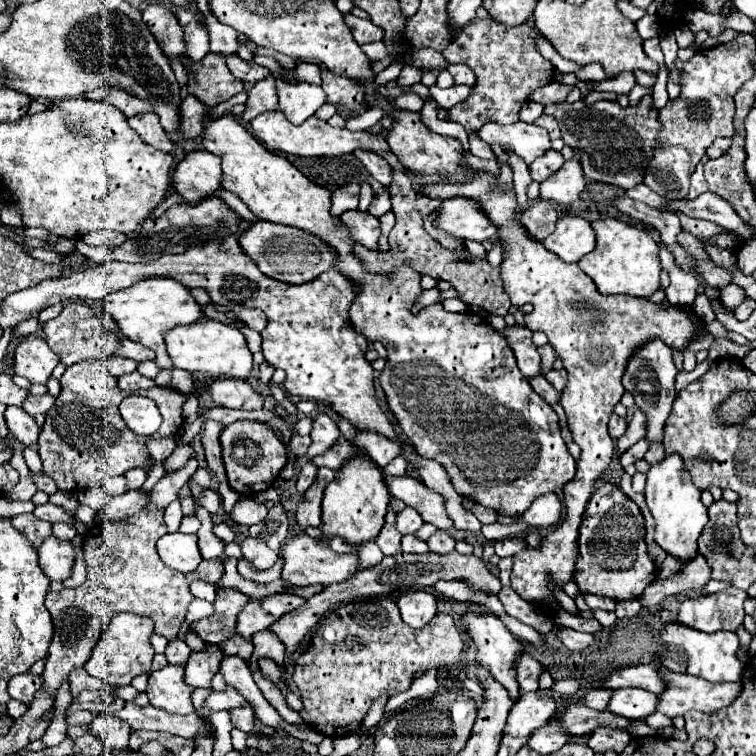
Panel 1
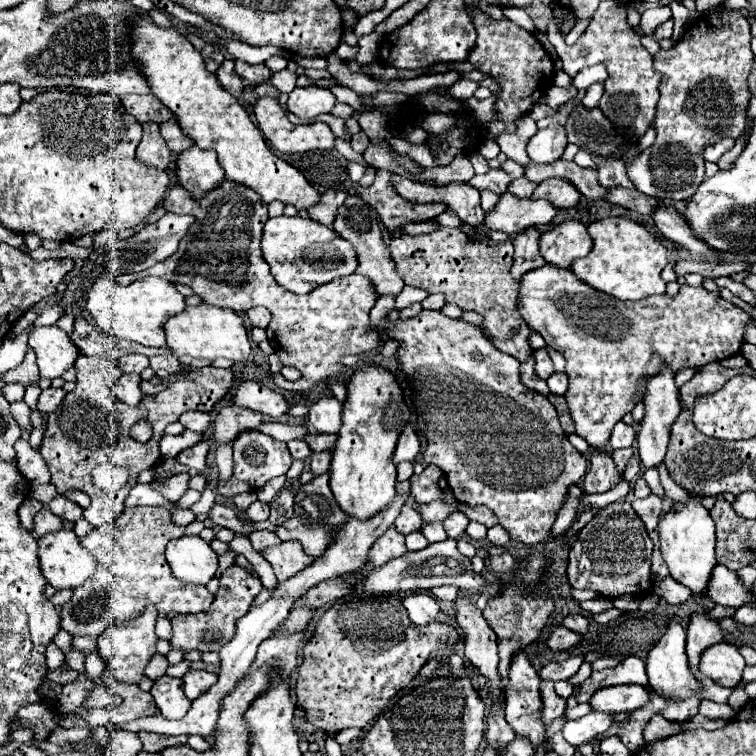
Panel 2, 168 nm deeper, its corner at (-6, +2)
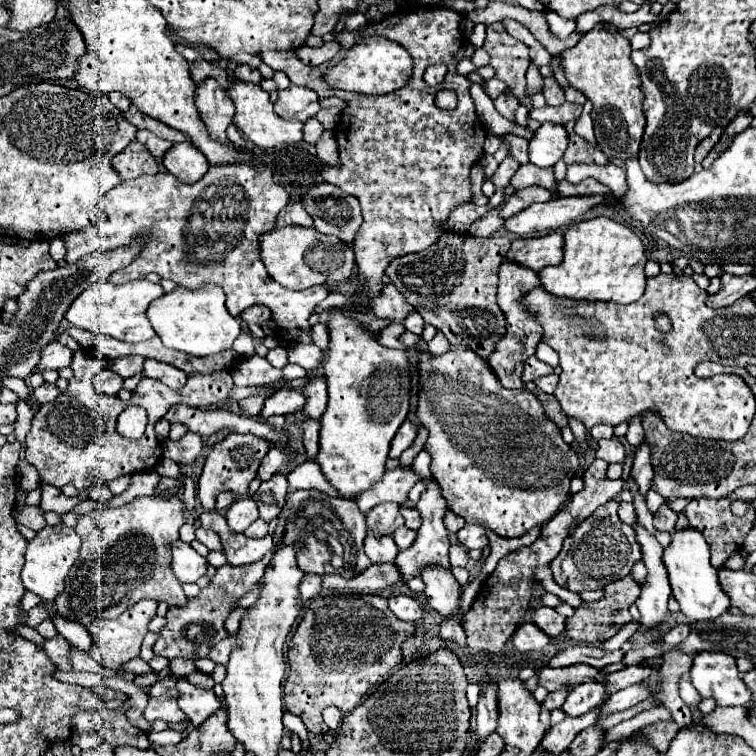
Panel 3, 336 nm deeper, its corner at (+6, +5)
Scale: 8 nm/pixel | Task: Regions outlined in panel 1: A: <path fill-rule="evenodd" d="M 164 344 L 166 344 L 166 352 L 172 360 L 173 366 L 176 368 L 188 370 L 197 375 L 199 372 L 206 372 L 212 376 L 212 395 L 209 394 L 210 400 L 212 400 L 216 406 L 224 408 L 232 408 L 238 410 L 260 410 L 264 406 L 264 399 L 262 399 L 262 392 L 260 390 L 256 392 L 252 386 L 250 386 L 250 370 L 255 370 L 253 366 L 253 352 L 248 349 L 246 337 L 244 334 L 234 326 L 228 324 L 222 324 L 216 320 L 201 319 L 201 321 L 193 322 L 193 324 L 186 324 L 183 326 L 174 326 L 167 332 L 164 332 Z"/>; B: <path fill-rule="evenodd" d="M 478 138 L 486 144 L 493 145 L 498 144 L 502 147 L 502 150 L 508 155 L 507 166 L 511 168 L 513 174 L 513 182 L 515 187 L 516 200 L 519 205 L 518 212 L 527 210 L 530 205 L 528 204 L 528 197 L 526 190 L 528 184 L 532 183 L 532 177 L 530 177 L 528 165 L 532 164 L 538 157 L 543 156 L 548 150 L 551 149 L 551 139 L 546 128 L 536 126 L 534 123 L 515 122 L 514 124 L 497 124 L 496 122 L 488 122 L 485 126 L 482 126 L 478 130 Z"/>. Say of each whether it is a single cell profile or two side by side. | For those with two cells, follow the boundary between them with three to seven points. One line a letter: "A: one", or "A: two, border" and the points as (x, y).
A: two, border (249, 378), (221, 376), (212, 380)
B: two, border (501, 146), (508, 146), (529, 164)

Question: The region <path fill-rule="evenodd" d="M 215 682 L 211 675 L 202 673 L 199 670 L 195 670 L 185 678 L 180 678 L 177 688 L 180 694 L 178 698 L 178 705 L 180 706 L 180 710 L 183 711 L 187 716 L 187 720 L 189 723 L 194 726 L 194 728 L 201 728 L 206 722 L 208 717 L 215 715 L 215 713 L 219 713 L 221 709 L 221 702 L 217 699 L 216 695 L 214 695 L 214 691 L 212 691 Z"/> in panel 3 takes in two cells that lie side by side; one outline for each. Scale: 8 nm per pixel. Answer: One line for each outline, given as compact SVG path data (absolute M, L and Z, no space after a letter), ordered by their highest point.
M195 670L185 678L188 679L192 685L200 687L202 689L212 689L215 685L211 675L202 673L199 670Z
M180 678L177 684L180 697L178 705L194 728L201 728L208 717L219 713L221 702L213 689L202 689L192 685L187 678Z

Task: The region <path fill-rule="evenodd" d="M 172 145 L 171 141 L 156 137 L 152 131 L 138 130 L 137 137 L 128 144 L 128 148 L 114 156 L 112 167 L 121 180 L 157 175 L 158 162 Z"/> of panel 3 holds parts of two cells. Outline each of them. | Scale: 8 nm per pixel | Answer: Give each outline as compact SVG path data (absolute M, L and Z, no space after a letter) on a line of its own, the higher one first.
M138 130L135 140L138 140L142 145L144 145L145 149L148 149L148 152L159 161L162 156L164 156L164 153L166 153L166 151L173 145L171 141L156 137L152 131L148 130Z
M138 140L128 144L128 148L114 156L112 167L119 173L121 180L136 179L141 176L157 175L159 160L155 159L148 149Z

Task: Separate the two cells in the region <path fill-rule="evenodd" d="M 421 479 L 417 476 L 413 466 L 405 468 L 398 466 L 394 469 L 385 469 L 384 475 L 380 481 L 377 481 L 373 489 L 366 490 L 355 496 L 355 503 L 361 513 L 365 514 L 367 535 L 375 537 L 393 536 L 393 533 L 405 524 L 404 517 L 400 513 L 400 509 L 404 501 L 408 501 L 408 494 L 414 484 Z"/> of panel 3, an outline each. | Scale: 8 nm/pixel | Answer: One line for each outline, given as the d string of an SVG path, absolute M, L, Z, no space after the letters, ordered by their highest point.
M413 466L385 469L384 475L374 484L373 489L355 496L355 503L363 514L367 514L379 503L393 502L402 506L404 501L408 501L409 491L419 479L421 478L417 476Z
M384 502L375 505L365 514L367 535L375 537L393 536L393 533L405 524L398 503Z

